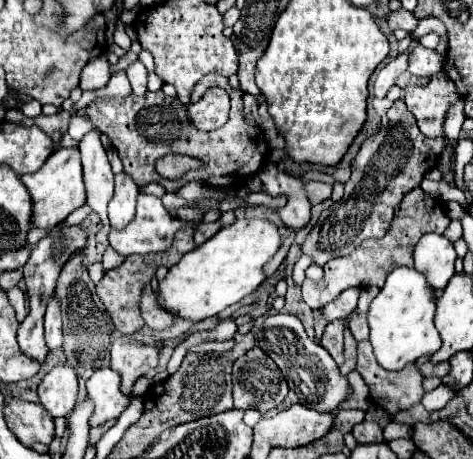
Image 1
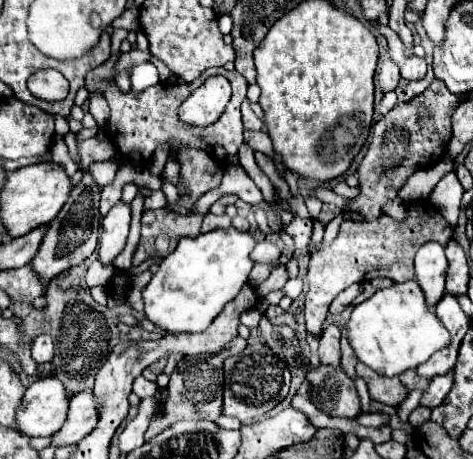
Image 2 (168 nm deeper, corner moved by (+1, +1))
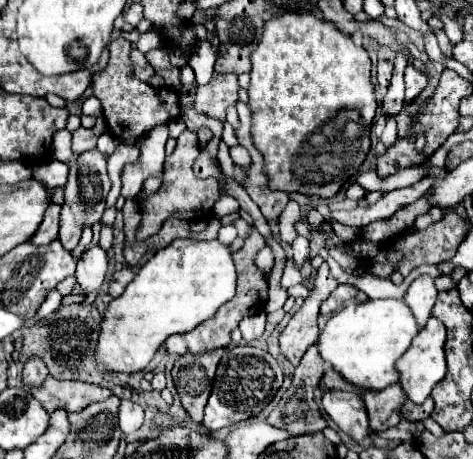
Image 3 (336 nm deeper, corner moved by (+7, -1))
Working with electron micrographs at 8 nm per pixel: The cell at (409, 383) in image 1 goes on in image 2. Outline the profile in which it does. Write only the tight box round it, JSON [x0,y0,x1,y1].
[356,362,410,408]

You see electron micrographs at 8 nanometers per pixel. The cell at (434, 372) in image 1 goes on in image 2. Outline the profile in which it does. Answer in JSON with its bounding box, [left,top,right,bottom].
[400,368,430,390]

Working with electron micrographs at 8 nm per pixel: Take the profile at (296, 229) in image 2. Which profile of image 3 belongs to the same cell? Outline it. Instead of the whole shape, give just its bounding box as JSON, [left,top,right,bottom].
[292,236,310,268]

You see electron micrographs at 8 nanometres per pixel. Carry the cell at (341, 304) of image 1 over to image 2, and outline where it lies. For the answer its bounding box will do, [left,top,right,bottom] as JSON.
[330,284,362,314]

